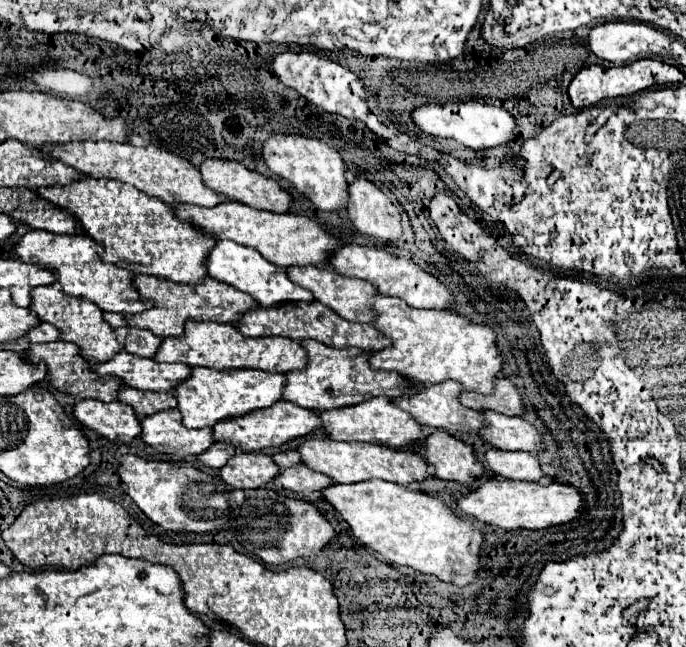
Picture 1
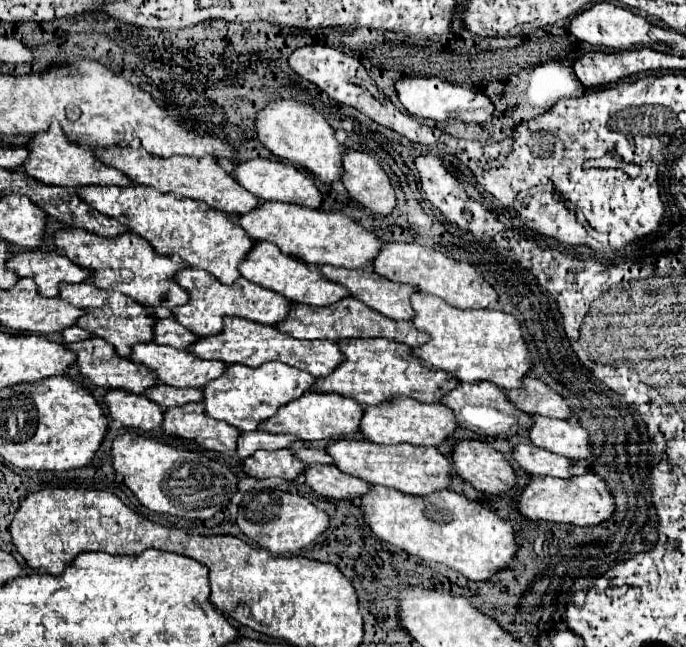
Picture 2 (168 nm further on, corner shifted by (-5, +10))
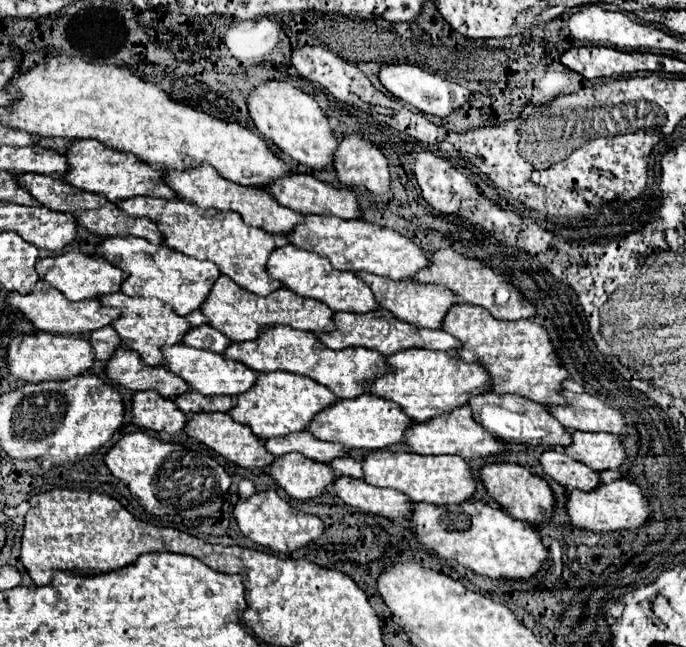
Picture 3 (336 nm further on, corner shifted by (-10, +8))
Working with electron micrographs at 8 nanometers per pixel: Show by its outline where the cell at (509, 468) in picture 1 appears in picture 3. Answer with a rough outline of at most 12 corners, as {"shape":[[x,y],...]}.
{"shape":[[565,452],[541,454],[545,474],[567,490],[595,490],[599,472]]}

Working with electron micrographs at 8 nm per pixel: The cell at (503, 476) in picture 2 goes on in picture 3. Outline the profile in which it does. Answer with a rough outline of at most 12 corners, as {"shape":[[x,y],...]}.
{"shape":[[485,464],[487,494],[531,526],[551,520],[549,484],[519,464]]}

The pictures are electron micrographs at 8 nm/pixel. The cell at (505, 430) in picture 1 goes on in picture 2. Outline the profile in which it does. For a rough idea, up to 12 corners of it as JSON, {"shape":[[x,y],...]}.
{"shape":[[532,416],[534,446],[588,458],[588,432],[566,420]]}

